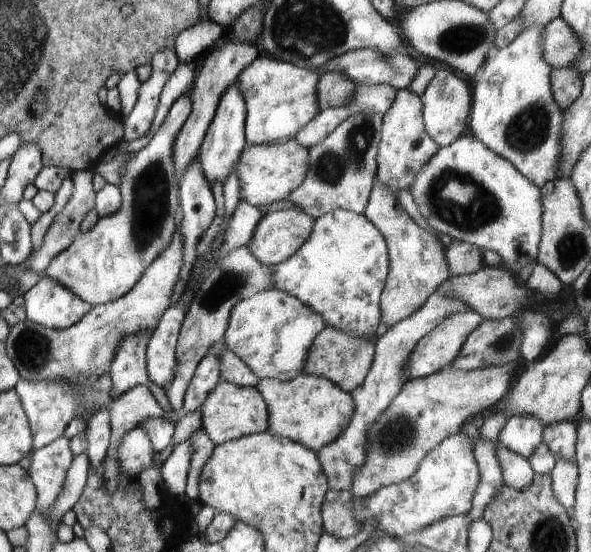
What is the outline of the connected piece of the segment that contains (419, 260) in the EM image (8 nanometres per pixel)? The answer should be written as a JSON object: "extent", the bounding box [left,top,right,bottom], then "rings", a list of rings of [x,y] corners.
{"extent":[364,177,451,328],"rings":[[[376,177],[364,213],[385,240],[389,256],[389,273],[380,297],[380,322],[388,328],[418,310],[451,275],[440,238],[421,229],[402,208],[398,198]]]}

